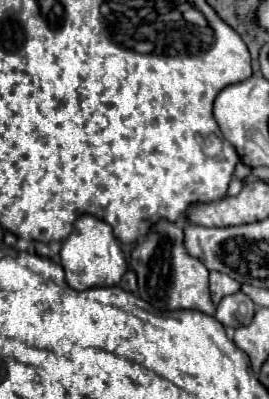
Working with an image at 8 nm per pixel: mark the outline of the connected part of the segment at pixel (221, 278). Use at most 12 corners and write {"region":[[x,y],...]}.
{"region":[[223,272],[209,274],[211,298],[219,304],[241,290],[241,284]]}

